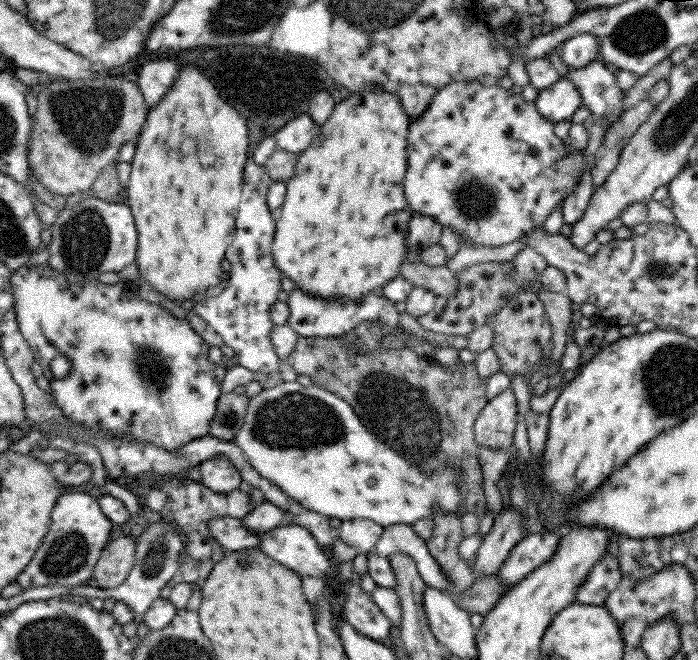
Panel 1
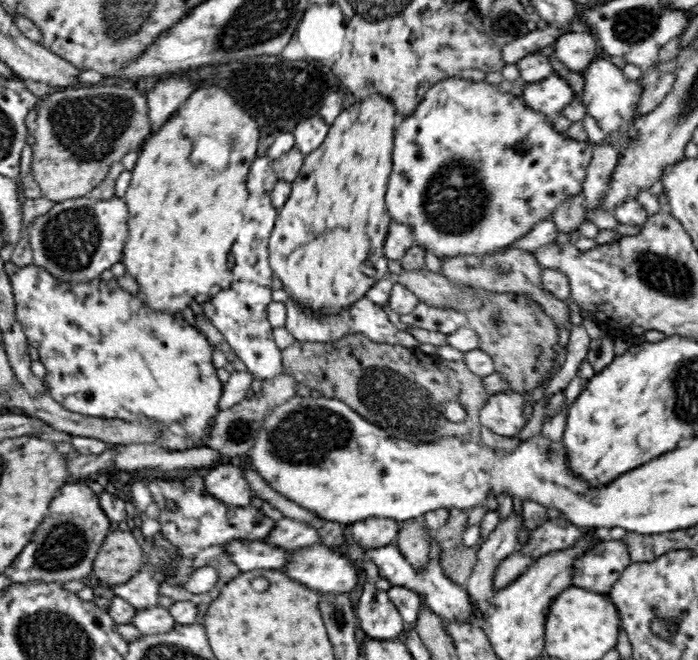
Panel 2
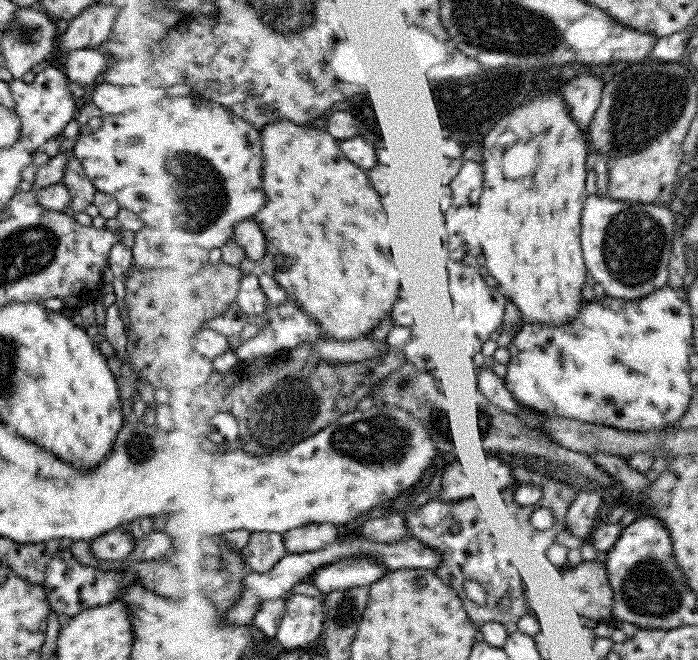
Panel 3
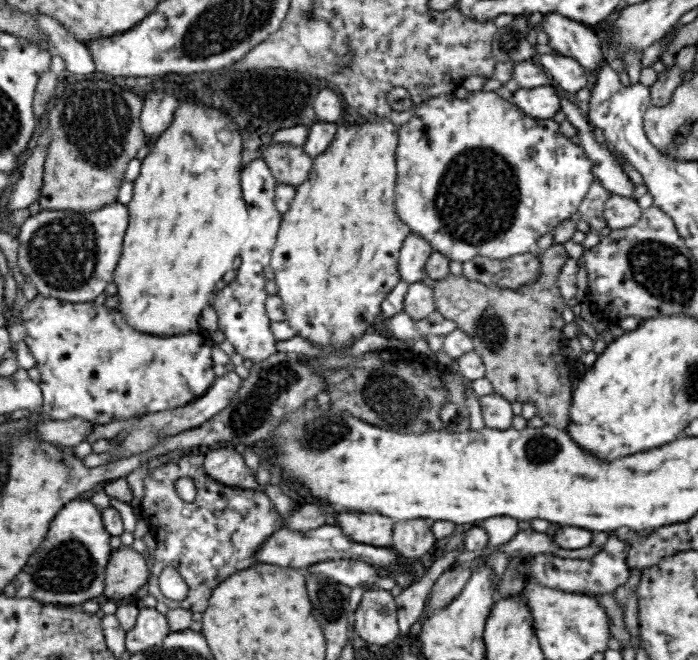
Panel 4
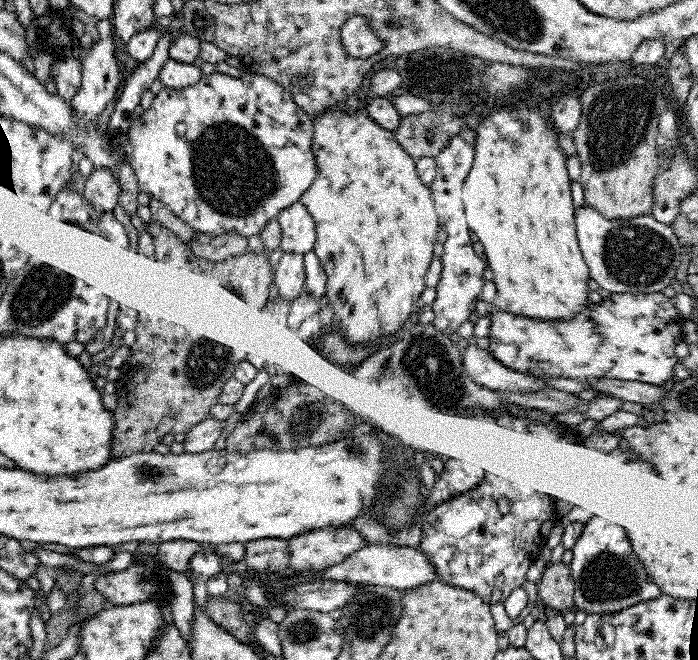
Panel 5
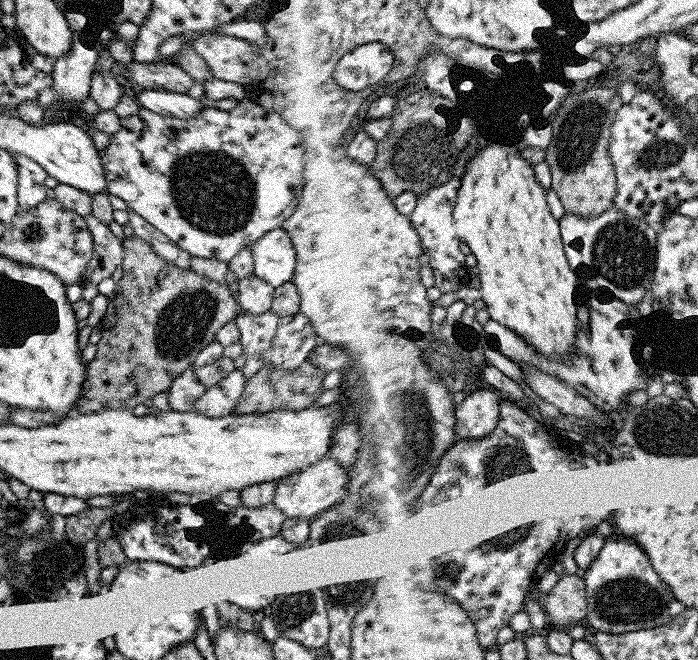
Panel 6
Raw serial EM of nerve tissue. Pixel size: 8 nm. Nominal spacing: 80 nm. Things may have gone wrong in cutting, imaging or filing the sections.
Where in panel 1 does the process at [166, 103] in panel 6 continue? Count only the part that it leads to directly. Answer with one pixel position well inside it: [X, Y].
[556, 104]

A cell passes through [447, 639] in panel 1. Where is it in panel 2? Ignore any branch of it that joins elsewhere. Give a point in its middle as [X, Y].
[454, 604]

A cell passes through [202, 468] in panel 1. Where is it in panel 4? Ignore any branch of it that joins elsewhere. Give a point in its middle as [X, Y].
[227, 466]

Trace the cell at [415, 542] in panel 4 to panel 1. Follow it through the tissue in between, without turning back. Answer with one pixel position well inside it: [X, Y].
[418, 636]

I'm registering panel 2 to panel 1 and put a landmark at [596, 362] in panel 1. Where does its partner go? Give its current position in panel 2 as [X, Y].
[608, 374]

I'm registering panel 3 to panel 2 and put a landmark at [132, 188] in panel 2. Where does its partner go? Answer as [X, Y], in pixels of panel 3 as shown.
[583, 184]

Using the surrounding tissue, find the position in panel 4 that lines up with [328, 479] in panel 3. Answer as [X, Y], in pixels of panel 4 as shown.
[349, 470]

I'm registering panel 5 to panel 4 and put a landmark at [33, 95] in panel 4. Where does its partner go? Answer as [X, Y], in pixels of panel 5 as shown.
[693, 86]

